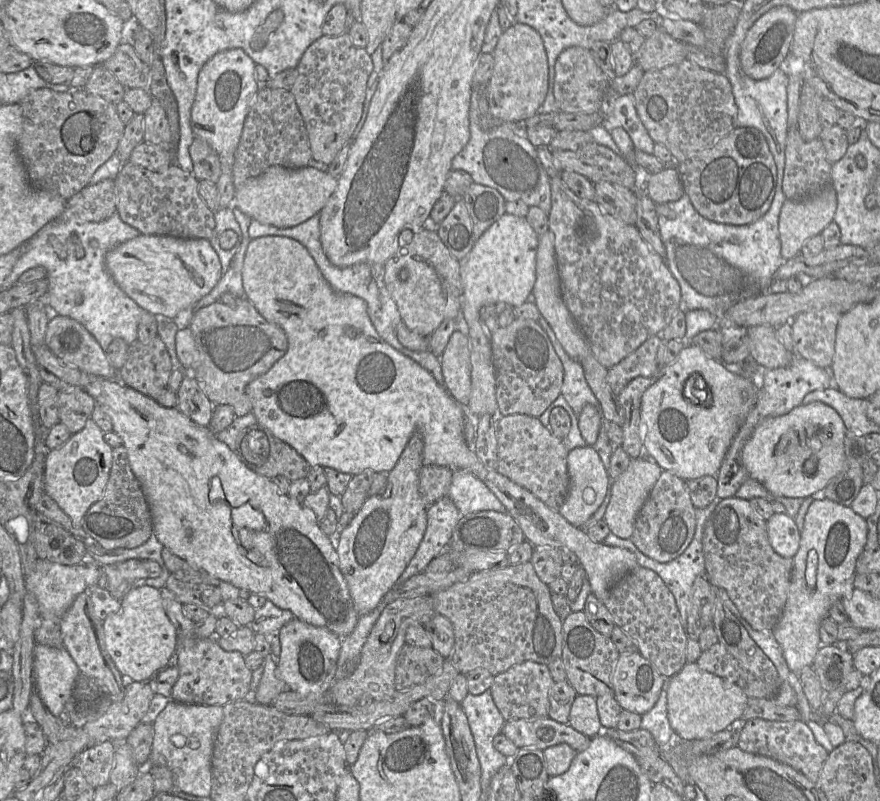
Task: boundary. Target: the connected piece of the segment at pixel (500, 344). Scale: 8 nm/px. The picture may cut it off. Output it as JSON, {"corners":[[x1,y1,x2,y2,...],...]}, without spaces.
{"corners":[[516,318,508,326,497,328,490,335,490,343,498,416,540,416,560,395,563,381,562,363,545,331,536,321]]}

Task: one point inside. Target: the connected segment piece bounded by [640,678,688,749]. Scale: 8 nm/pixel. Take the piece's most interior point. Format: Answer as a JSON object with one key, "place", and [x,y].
{"place":[655,721]}

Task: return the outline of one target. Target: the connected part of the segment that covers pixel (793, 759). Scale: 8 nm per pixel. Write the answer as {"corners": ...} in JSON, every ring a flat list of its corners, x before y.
{"corners":[[759,718,748,720,741,730,737,747,745,753,768,757,790,766,812,783,818,781,820,771,829,755,816,742,808,725,801,720,784,722]]}

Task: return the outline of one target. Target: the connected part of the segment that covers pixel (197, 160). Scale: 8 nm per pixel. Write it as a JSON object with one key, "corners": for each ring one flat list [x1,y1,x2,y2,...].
{"corners":[[195,137,189,148,193,163,193,175,200,181,215,184,221,175,221,164,217,153,204,140]]}

